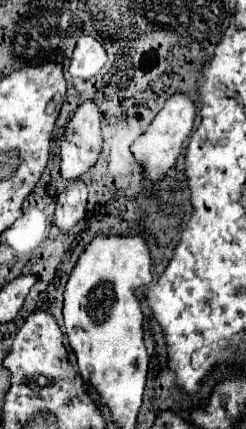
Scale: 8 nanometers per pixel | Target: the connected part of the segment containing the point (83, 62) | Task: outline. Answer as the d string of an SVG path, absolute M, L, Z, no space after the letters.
M80 36L74 48L74 56L70 62L68 72L78 78L92 78L96 72L106 64L106 50L104 46L92 36Z

